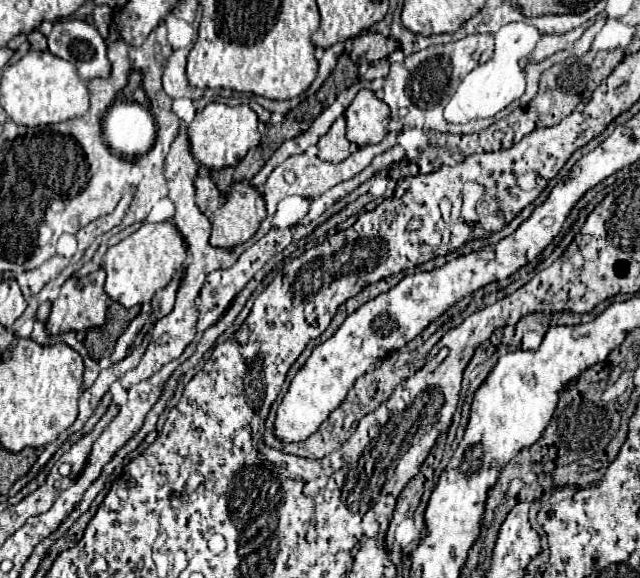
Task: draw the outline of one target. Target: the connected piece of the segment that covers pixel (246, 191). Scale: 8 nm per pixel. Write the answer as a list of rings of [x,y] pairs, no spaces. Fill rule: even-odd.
[[[197,177],[195,179],[195,201],[197,201],[197,207],[211,221],[211,239],[209,239],[209,243],[213,247],[233,249],[233,247],[249,241],[255,235],[255,231],[259,229],[261,221],[267,217],[265,201],[257,193],[257,189],[247,181],[235,183],[231,187],[231,191],[227,193],[227,199],[221,199],[221,203],[217,203],[217,195],[219,195],[217,187],[211,181],[207,181],[207,177]]]

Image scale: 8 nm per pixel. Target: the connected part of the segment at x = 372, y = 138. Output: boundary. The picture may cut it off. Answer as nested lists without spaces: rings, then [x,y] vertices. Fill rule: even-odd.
[[[361,89],[345,111],[347,139],[357,145],[379,143],[387,135],[389,107],[373,91]]]

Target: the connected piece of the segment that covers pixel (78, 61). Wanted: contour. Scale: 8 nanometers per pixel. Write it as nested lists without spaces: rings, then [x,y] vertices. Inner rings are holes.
[[[65,19],[53,25],[49,51],[77,67],[81,79],[95,79],[109,75],[107,45],[99,31],[79,19]]]

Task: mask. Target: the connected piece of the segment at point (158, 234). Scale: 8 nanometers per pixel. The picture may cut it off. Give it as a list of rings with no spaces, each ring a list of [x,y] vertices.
[[[143,223],[135,233],[125,237],[121,243],[107,249],[101,269],[107,273],[105,293],[121,303],[123,307],[145,305],[151,297],[163,289],[173,273],[185,261],[185,243],[179,237],[179,231],[171,223]]]

